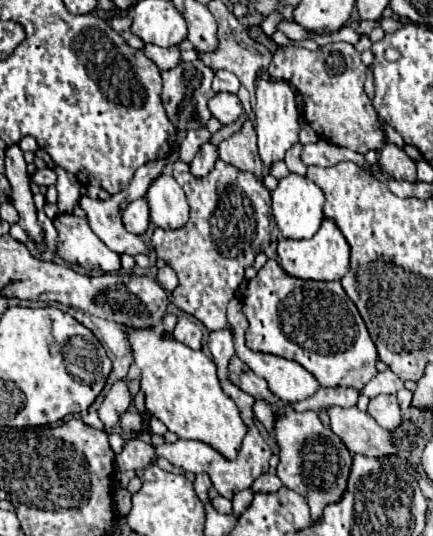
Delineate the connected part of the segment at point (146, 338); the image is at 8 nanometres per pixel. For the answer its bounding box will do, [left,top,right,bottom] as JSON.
[130,330,248,460]

